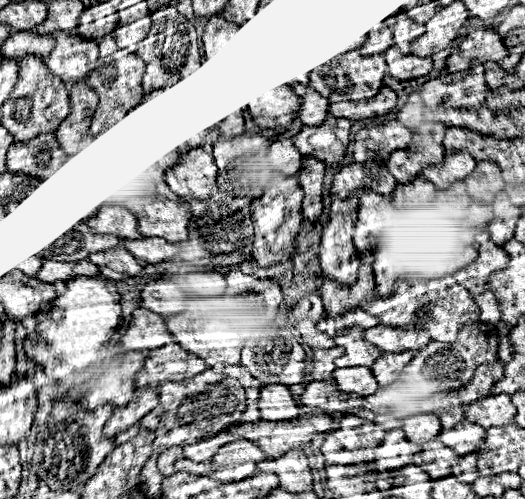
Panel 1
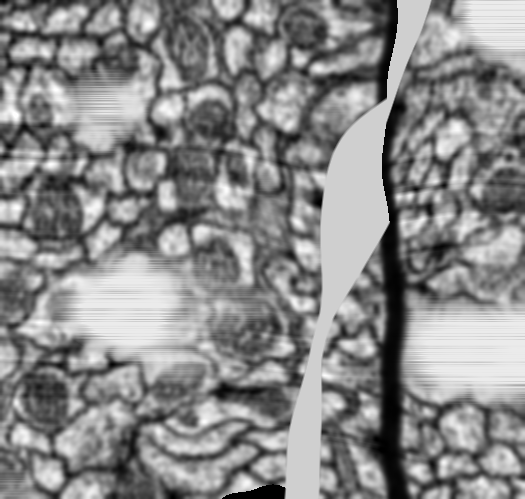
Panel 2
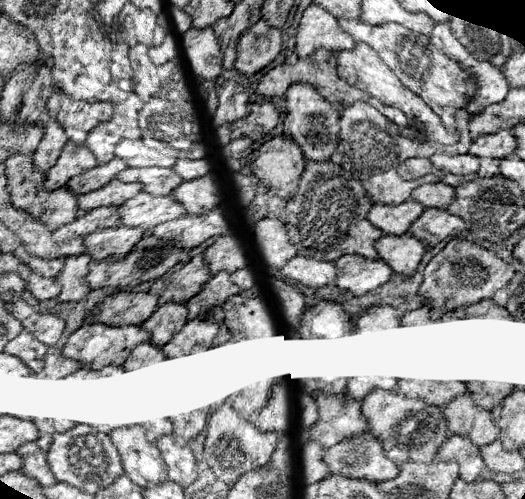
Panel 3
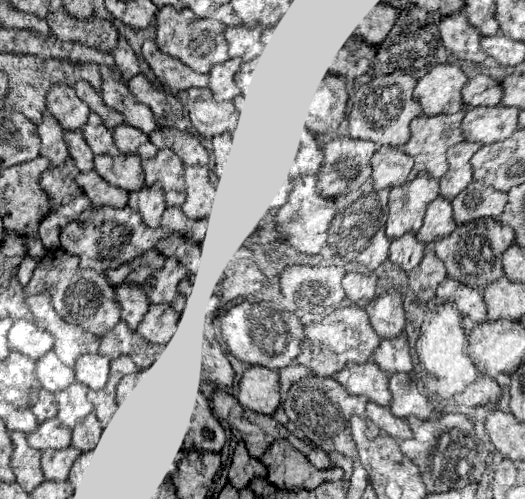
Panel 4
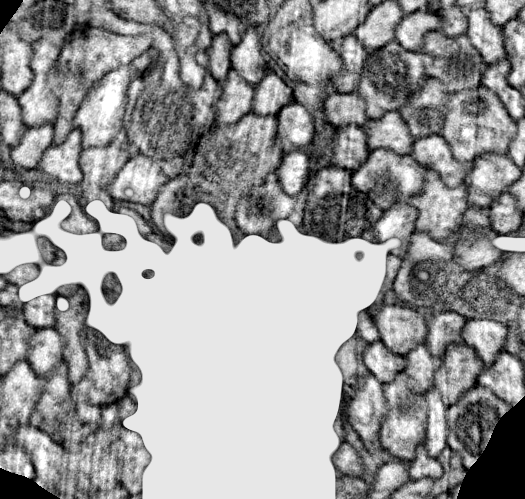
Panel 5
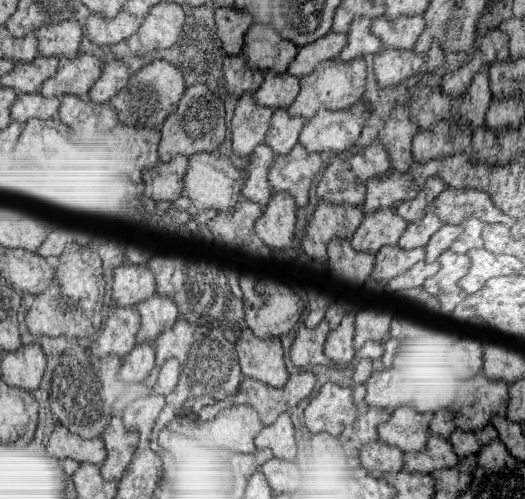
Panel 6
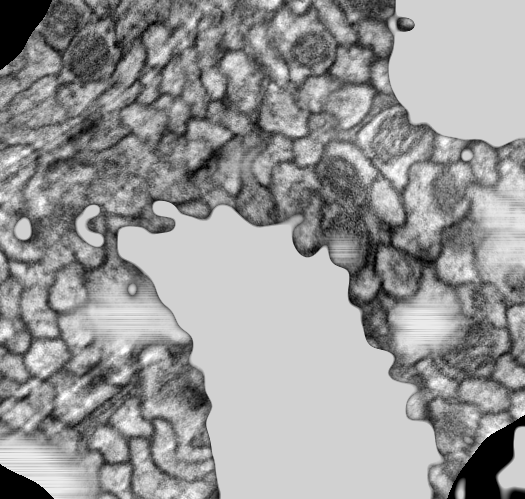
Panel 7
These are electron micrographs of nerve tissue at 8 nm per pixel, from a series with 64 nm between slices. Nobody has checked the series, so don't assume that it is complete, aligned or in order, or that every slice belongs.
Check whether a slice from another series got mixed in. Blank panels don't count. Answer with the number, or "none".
none

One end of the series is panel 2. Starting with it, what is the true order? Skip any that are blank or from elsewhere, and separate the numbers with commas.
2, 7, 1, 4, 5, 6, 3

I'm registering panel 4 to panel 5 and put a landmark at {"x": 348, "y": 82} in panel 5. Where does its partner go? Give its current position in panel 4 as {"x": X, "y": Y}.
{"x": 445, "y": 292}

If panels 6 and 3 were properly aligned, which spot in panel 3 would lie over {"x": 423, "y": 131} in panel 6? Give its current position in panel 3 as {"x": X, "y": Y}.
{"x": 49, "y": 281}

